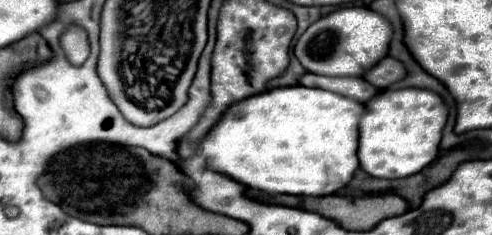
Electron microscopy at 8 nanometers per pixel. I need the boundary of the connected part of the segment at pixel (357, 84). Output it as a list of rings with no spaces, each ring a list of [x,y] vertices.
[[[307,73],[299,79],[299,85],[303,87],[317,87],[317,89],[327,89],[337,95],[355,99],[359,103],[367,103],[375,93],[381,89],[375,89],[371,83],[363,81],[363,77],[323,77],[315,73]]]

